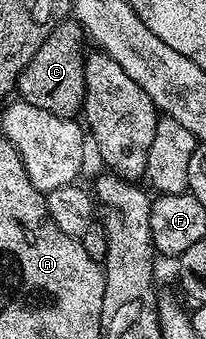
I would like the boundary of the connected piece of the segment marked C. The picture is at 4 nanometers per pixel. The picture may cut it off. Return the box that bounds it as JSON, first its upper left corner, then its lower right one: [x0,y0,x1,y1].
[16,18,85,118]

